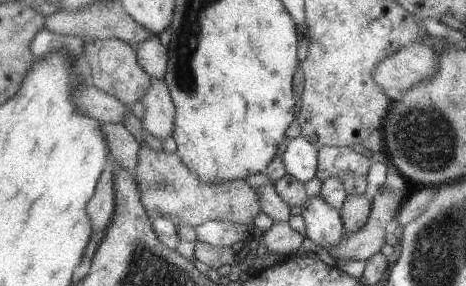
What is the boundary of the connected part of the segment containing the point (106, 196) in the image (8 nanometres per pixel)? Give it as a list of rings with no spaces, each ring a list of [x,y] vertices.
[[[110,168],[101,173],[94,193],[88,201],[86,211],[93,231],[106,230],[114,215],[115,208],[115,175]]]

